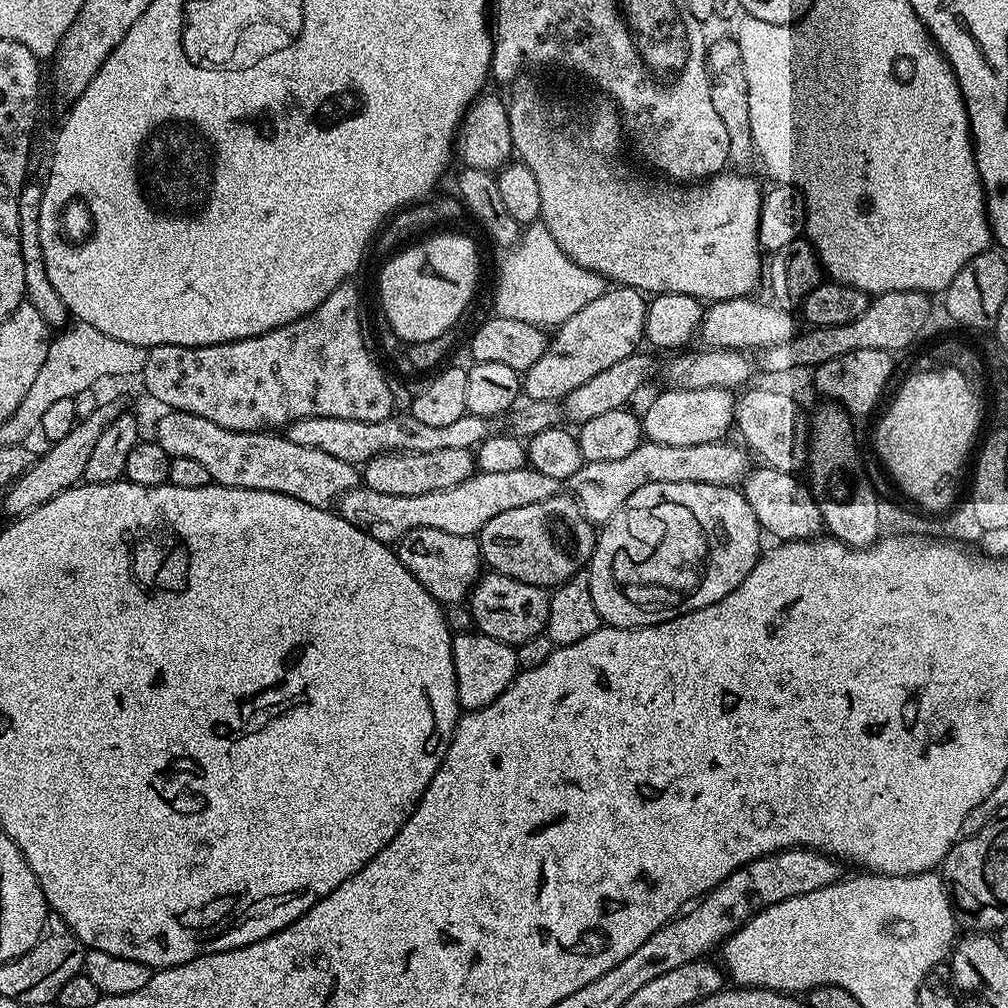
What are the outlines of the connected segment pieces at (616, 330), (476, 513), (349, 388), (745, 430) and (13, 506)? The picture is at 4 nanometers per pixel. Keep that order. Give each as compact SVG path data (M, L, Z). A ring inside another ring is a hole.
M623 286L609 287L601 292L598 298L594 298L594 302L586 302L586 306L582 306L582 310L578 310L578 314L566 318L564 323L551 333L548 346L544 349L542 356L534 362L534 366L530 366L528 371L523 373L523 395L535 400L563 401L564 397L570 394L570 390L578 390L578 386L590 382L590 378L594 378L594 374L602 374L602 370L610 370L610 366L614 366L614 362L622 362L622 358L631 356L641 347L644 340L647 309L645 293Z
M531 466L499 474L477 471L466 478L466 482L458 482L458 486L446 490L430 490L430 494L378 494L378 490L357 486L340 496L338 514L378 542L392 546L407 532L419 528L476 536L482 526L486 526L486 522L490 522L490 518L495 518L497 514L506 514L506 510L542 502L542 498L557 495L561 488L561 481L549 478L546 474L538 474L538 470Z
M352 282L339 284L312 312L289 324L245 340L211 344L201 348L163 344L147 349L142 371L144 388L165 409L210 418L226 430L262 432L280 430L302 418L354 418L358 422L382 422L393 415L392 388L368 353L360 329L360 296Z
M751 388L741 391L734 400L734 428L740 431L739 439L753 457L761 456L767 467L799 473L808 463L809 417L806 412L804 416L794 397L776 388Z
M104 404L101 408L96 408L88 417L77 419L74 430L66 434L66 438L55 441L51 445L49 452L44 452L33 459L30 467L25 470L19 478L9 484L4 496L4 512L8 518L19 518L26 512L44 504L47 500L53 500L58 494L62 494L68 488L74 488L84 480L86 461L90 458L90 453L94 451L94 445L98 443L98 437L102 435L102 430L114 422L114 418L120 415L121 405Z

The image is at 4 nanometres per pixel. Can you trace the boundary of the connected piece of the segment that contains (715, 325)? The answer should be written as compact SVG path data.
M739 296L738 298L709 303L705 307L704 317L700 320L699 343L706 348L735 348L737 350L753 348L753 350L759 350L790 342L798 332L796 320L792 317L793 313L786 308L777 308L775 303L767 302L768 304L763 304L762 301L756 299L752 296Z

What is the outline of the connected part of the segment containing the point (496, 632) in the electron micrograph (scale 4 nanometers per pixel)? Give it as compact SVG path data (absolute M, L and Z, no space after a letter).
M489 571L481 575L470 593L472 623L490 638L515 646L547 629L548 598L549 593L539 586L530 586L500 572Z

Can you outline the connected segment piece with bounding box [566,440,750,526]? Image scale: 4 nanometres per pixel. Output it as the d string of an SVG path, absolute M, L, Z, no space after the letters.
M641 442L630 454L617 458L614 462L581 463L578 474L566 481L566 488L576 497L582 514L593 526L602 526L642 486L654 482L702 482L703 484L726 484L736 486L750 471L750 456L739 443L702 442L698 446L666 446Z

